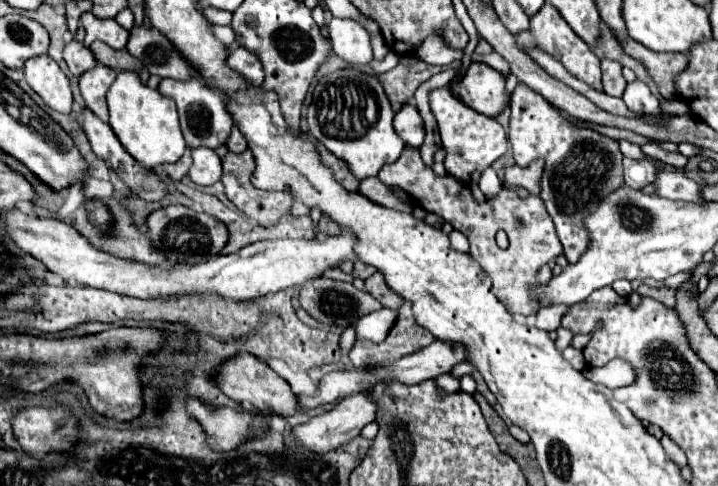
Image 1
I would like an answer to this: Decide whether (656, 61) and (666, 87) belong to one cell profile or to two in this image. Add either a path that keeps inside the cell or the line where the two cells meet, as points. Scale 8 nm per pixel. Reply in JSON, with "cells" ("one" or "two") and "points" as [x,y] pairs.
{"cells":"one","points":[[661,74]]}

